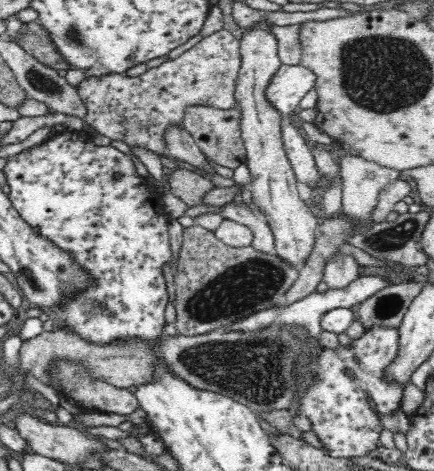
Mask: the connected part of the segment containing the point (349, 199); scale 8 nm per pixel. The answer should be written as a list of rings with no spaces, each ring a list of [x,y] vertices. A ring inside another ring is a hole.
[[[346,154],[339,160],[340,178],[342,180],[342,197],[339,215],[349,219],[355,227],[369,228],[373,223],[372,212],[377,206],[378,198],[384,186],[399,180],[400,172],[386,168],[375,162],[364,160],[361,156]]]

